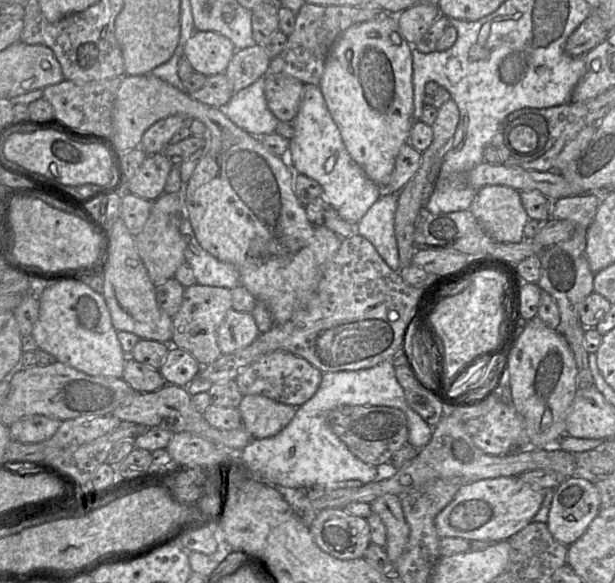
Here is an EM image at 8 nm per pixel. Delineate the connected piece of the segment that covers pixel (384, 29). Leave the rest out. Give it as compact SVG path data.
M396 16L378 17L356 24L344 31L328 54L320 89L329 113L337 125L351 158L366 176L384 191L388 189L400 148L409 142L413 121L412 45L402 34Z

